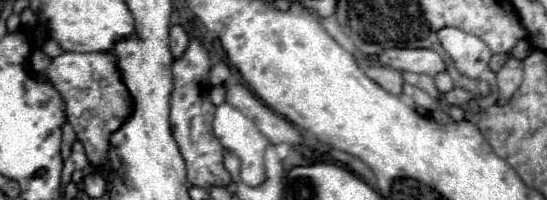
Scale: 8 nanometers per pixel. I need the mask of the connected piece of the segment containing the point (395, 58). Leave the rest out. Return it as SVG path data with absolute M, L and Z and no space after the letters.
M385 49L381 55L381 65L393 67L397 71L411 71L411 73L427 73L437 75L445 71L445 63L439 53L431 49Z

